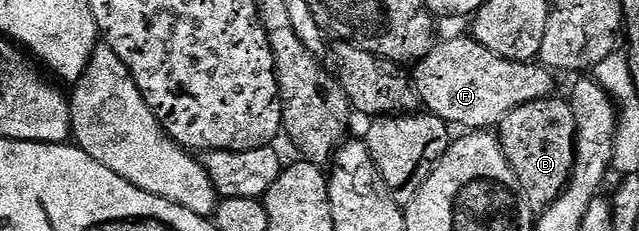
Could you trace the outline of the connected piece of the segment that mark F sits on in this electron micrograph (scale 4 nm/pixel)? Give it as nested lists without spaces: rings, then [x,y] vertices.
[[[474,38],[467,39],[452,40],[449,44],[437,43],[432,51],[415,65],[414,83],[421,105],[445,124],[449,126],[457,124],[458,127],[464,128],[460,130],[492,130],[499,126],[515,108],[521,108],[530,102],[547,100],[555,93],[552,91],[556,88],[557,77],[552,69],[545,68],[539,62],[520,64],[517,60],[501,60],[499,56],[482,47]]]

